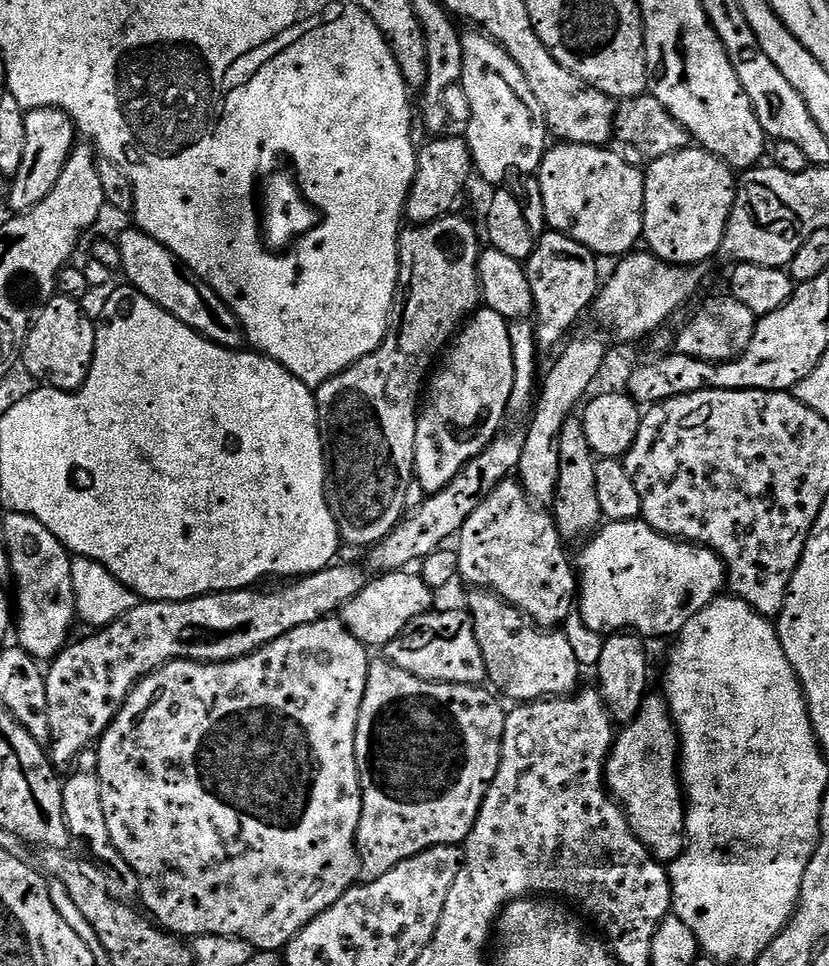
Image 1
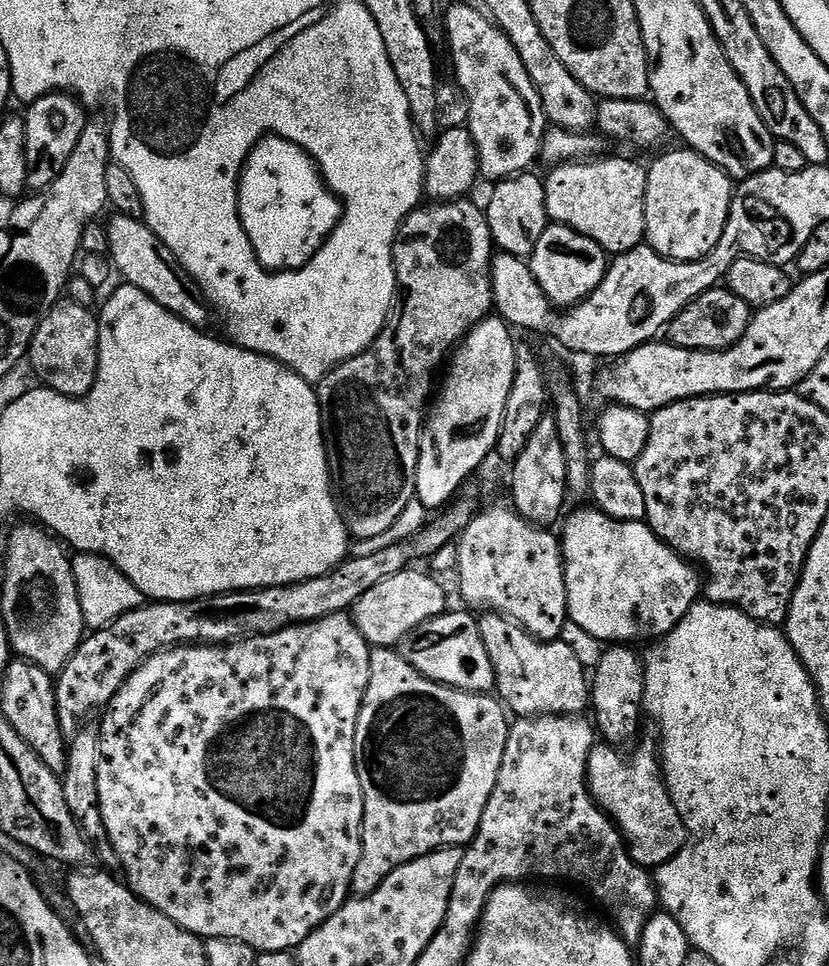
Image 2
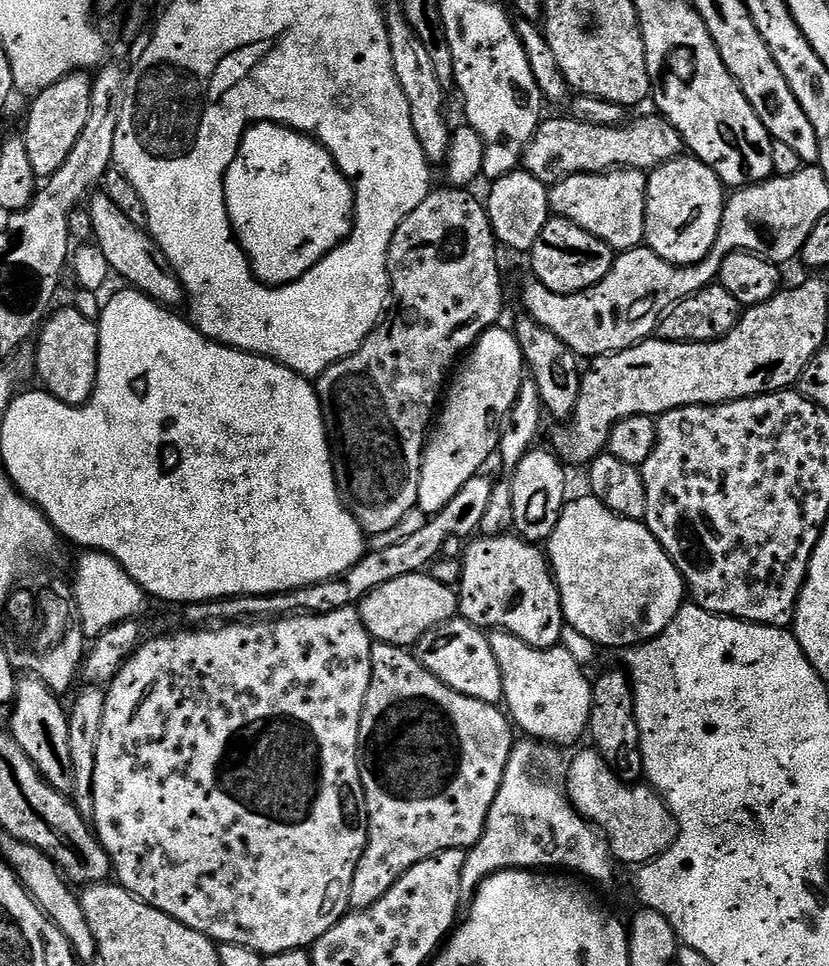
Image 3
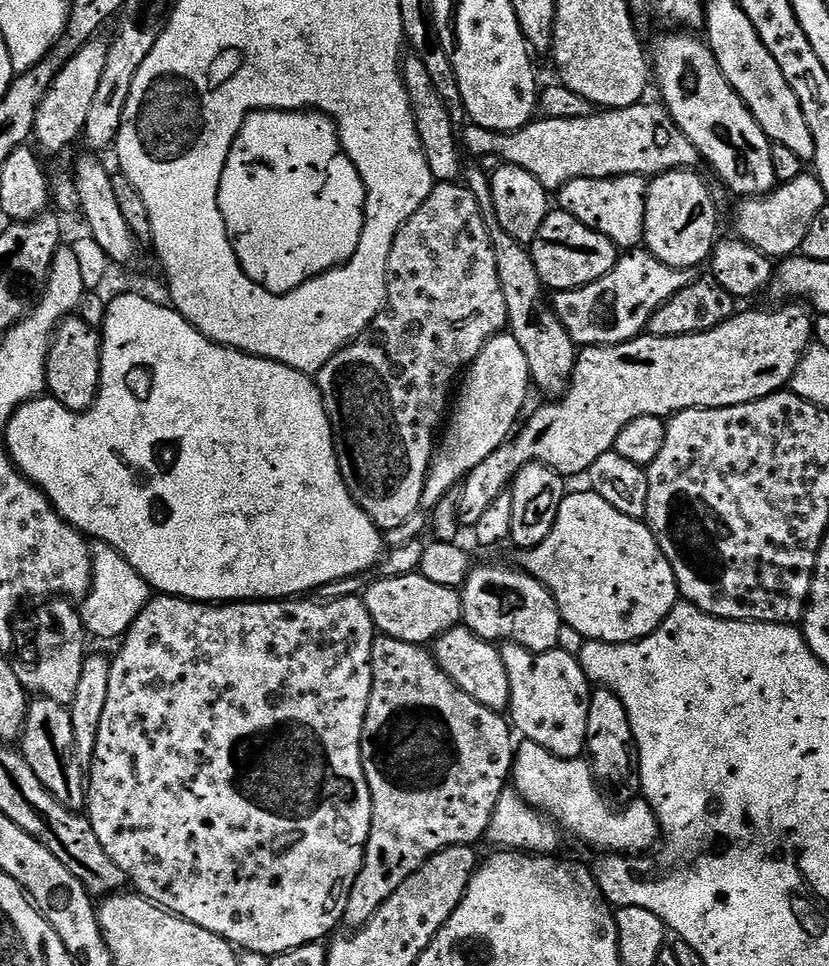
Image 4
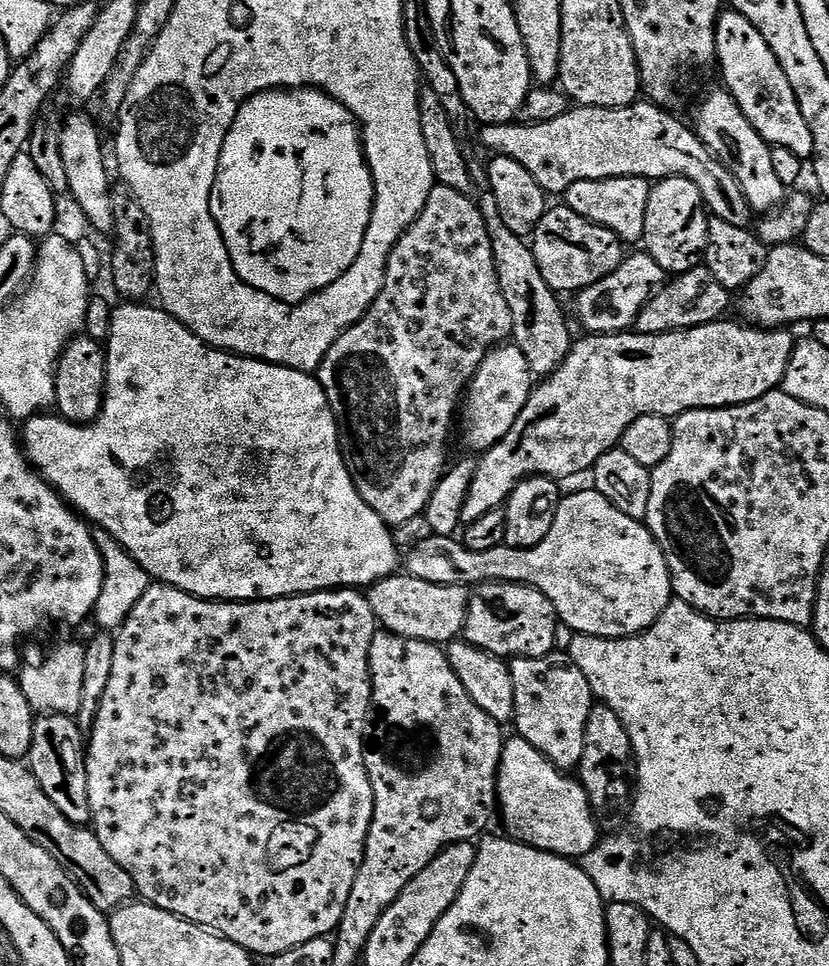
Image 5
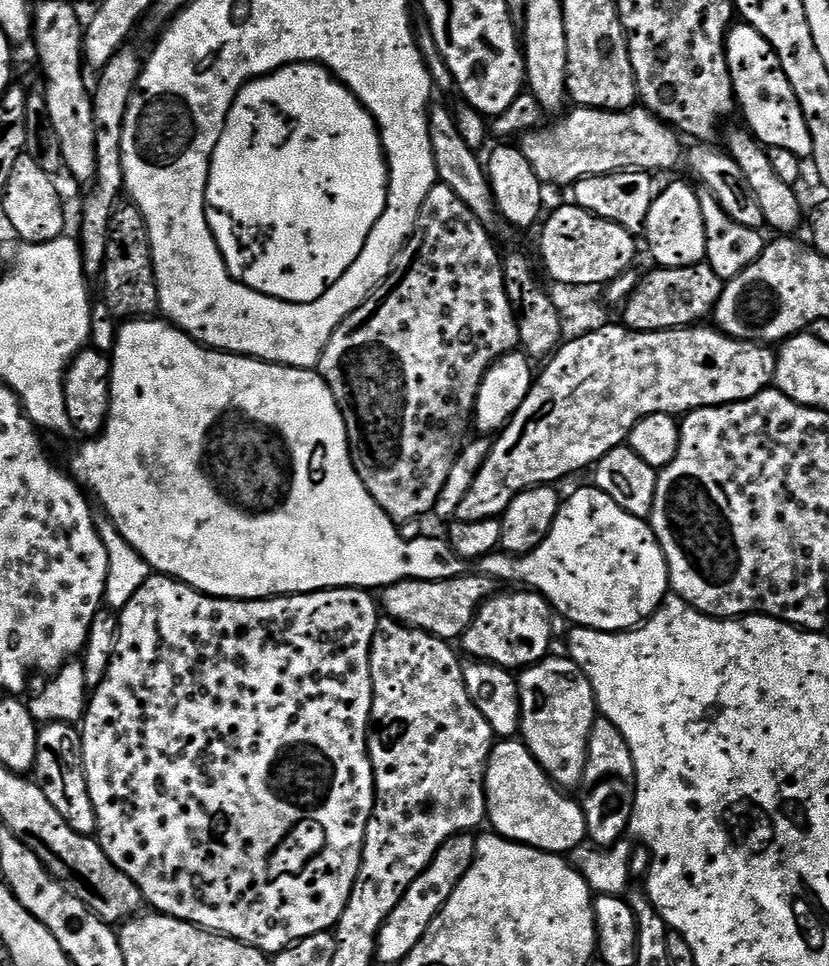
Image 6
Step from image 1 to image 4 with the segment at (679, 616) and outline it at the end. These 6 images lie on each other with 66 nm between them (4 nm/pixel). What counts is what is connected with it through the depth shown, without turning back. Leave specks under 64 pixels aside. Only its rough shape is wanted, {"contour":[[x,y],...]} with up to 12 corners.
{"contour":[[569,491],[519,553],[584,640],[629,644],[678,603],[644,520]]}

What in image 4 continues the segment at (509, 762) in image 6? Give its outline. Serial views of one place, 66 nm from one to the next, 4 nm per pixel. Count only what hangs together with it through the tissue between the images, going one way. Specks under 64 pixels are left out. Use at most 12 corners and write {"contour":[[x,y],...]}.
{"contour":[[521,739],[510,784],[601,853],[661,839],[648,801],[615,812],[587,759]]}

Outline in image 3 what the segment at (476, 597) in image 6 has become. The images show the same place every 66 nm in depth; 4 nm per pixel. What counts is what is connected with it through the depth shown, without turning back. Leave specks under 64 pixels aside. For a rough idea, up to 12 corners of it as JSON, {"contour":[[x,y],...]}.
{"contour":[[417,570],[370,590],[373,641],[411,649],[453,619],[453,585]]}

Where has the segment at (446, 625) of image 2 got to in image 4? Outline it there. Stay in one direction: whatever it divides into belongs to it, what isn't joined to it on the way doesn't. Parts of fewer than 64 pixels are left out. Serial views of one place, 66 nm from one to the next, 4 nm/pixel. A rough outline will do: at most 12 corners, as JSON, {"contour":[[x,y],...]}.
{"contour":[[457,626],[436,637],[440,669],[482,706],[509,711],[500,649]]}

